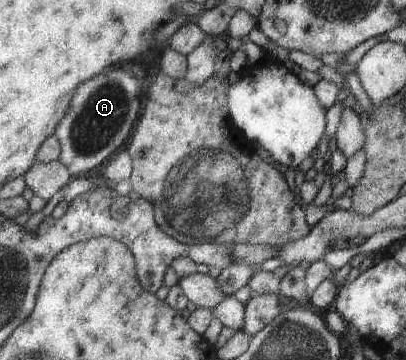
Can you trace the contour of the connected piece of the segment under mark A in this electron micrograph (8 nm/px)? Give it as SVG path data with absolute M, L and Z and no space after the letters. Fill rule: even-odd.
M112 69L96 77L96 81L80 85L80 93L76 93L76 105L70 107L55 133L63 147L59 159L68 166L72 176L82 176L102 165L102 161L128 139L145 97L145 90L138 87L138 82L131 73Z

